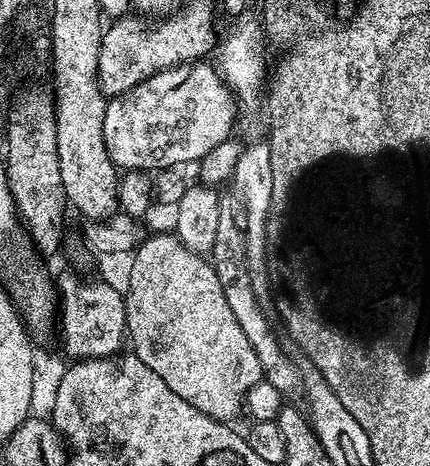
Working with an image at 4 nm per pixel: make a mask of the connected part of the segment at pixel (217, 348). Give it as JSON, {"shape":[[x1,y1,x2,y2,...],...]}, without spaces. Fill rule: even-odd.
{"shape":[[175,234,168,235,152,235,148,240,146,238,136,247,134,254,131,256,132,268,128,271,128,291,123,292,124,309,125,309,125,325,127,327,127,342,132,342,131,350,137,357,141,359,150,369,154,369,154,373,158,375,166,383,168,388,176,393,178,397,182,397,182,401,186,401,198,409,202,413,209,415,211,419,221,421,232,421,239,411,242,411,244,396,247,394,248,388,261,382,262,368,255,355,254,349,251,347,250,341,247,340,246,334,238,325,234,315,231,313,230,305,227,303,225,295,225,286,220,282,215,266,211,262,209,264,207,258,201,257,193,252,190,248,177,239]]}

